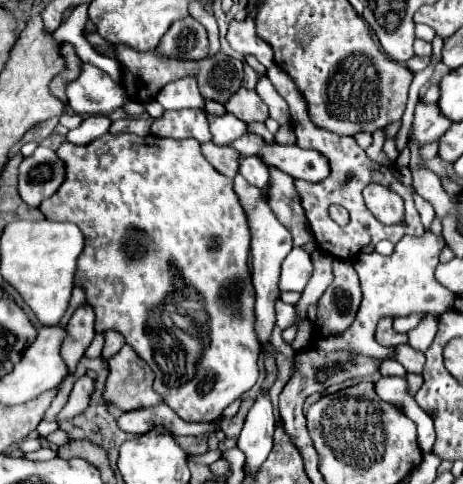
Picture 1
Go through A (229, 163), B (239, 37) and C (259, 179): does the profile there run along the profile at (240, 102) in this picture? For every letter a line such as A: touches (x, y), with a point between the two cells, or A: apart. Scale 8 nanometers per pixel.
A: apart
B: apart
C: apart

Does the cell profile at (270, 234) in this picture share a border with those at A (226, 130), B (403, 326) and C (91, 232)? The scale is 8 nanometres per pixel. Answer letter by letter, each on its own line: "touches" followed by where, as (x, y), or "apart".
A: apart
B: apart
C: touches (244, 213)

